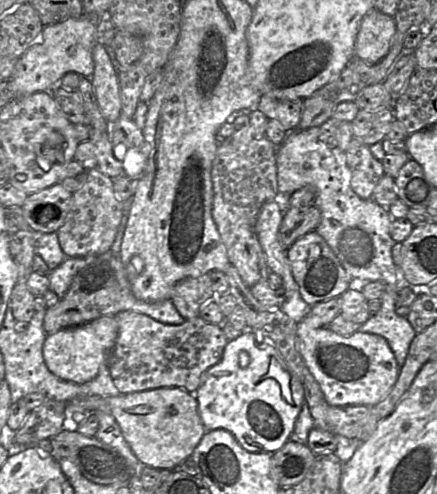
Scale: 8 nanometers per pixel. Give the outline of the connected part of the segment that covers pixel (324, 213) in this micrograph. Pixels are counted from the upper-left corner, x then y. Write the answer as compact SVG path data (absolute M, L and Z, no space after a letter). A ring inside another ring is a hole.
M319 127L295 129L288 132L285 140L277 147L279 195L290 195L306 185L314 186L317 190L314 206L321 213L321 221L315 231L327 242L351 280L359 279L366 283L379 281L386 285L380 310L360 325L359 332L385 338L401 368L417 333L407 317L399 316L395 311L398 292L407 284L401 279L392 257L395 244L390 235L392 217L387 208L373 199L362 199L353 191L344 152L330 149L319 135Z

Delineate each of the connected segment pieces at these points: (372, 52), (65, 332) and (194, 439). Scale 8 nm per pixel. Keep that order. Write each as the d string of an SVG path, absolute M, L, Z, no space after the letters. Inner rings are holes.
M371 9L362 19L355 42L355 56L367 63L381 61L389 52L396 33L394 17Z
M106 315L90 322L61 329L46 336L43 344L43 359L49 371L58 378L75 383L92 380L100 366L107 363L110 352L117 338L115 316Z
M162 387L118 396L78 396L67 402L66 424L75 425L71 416L74 411L111 414L140 462L157 469L177 469L178 465L191 457L206 432L195 395L178 387Z

